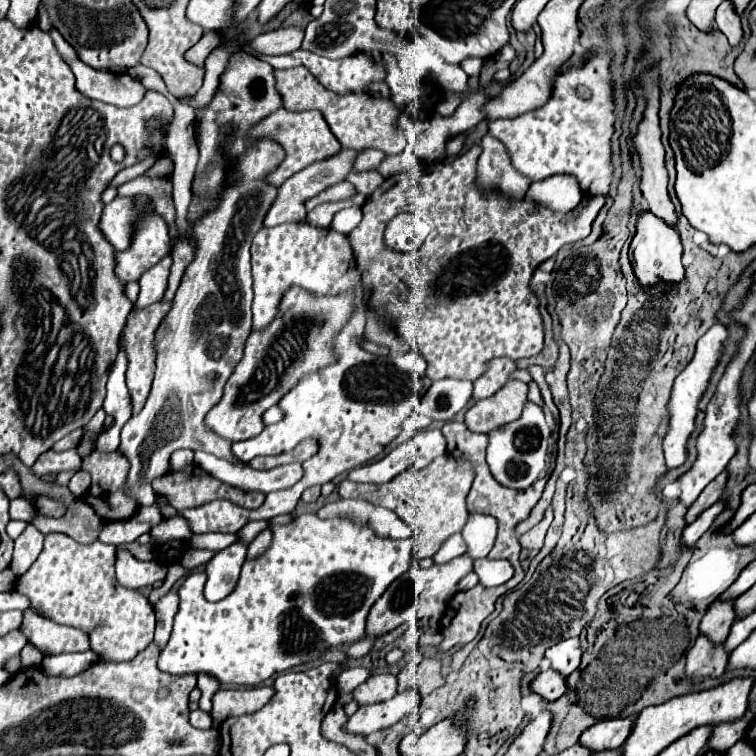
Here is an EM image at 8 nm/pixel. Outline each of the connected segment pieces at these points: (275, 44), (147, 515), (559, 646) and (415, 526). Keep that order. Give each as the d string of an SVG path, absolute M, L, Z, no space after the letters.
M291 26L291 28L277 28L271 32L259 34L251 44L261 54L279 56L279 54L289 54L299 50L301 42L303 42L303 30Z
M141 506L133 518L149 520L151 526L155 526L155 524L159 524L163 520L163 516L159 514L159 506Z
M569 638L569 640L561 640L555 646L547 648L545 656L551 660L551 668L565 672L565 676L569 676L581 662L581 642L579 638Z
M444 454L421 470L409 468L409 470L401 472L399 476L395 476L391 482L387 482L383 486L343 480L337 486L338 500L341 498L343 500L357 500L357 518L353 521L369 526L376 534L377 530L375 530L373 520L375 520L377 510L365 510L365 516L359 518L361 506L379 506L379 508L389 508L391 512L395 512L399 519L411 526L411 530L413 530L411 536L419 542L419 548L415 552L415 560L419 562L421 568L429 568L434 564L433 556L441 548L441 544L449 536L461 532L467 522L469 512L465 506L465 496L471 488L473 479L474 473L469 462Z

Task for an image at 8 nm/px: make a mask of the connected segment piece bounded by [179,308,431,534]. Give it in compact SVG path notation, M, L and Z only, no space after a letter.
M357 308L349 324L335 340L337 362L317 374L307 376L289 394L285 394L285 398L281 398L279 408L285 412L281 422L267 426L253 440L231 444L233 456L247 464L255 456L277 456L293 450L301 440L317 438L319 452L313 460L303 463L303 478L291 488L268 493L263 506L257 510L247 510L227 500L213 500L205 506L181 510L179 514L189 522L193 534L239 532L251 520L269 520L279 514L293 512L303 490L313 484L325 484L335 476L365 464L381 454L383 448L399 436L401 424L419 410L421 398L431 386L431 380L425 374L427 362L419 352L377 356L363 350L361 340L365 340L365 310Z

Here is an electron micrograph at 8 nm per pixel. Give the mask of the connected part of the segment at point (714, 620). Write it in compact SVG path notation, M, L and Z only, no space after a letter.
M717 600L701 620L701 634L709 636L713 642L723 642L729 636L729 628L735 620L735 600Z

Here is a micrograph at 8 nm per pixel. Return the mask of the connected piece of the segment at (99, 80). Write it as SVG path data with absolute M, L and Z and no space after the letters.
M53 32L51 36L57 44L59 54L71 66L77 78L77 90L83 96L117 107L131 107L143 100L147 88L139 80L131 78L129 74L109 74L109 71L91 68L77 58L75 50L69 48L69 44L59 36L59 32Z

